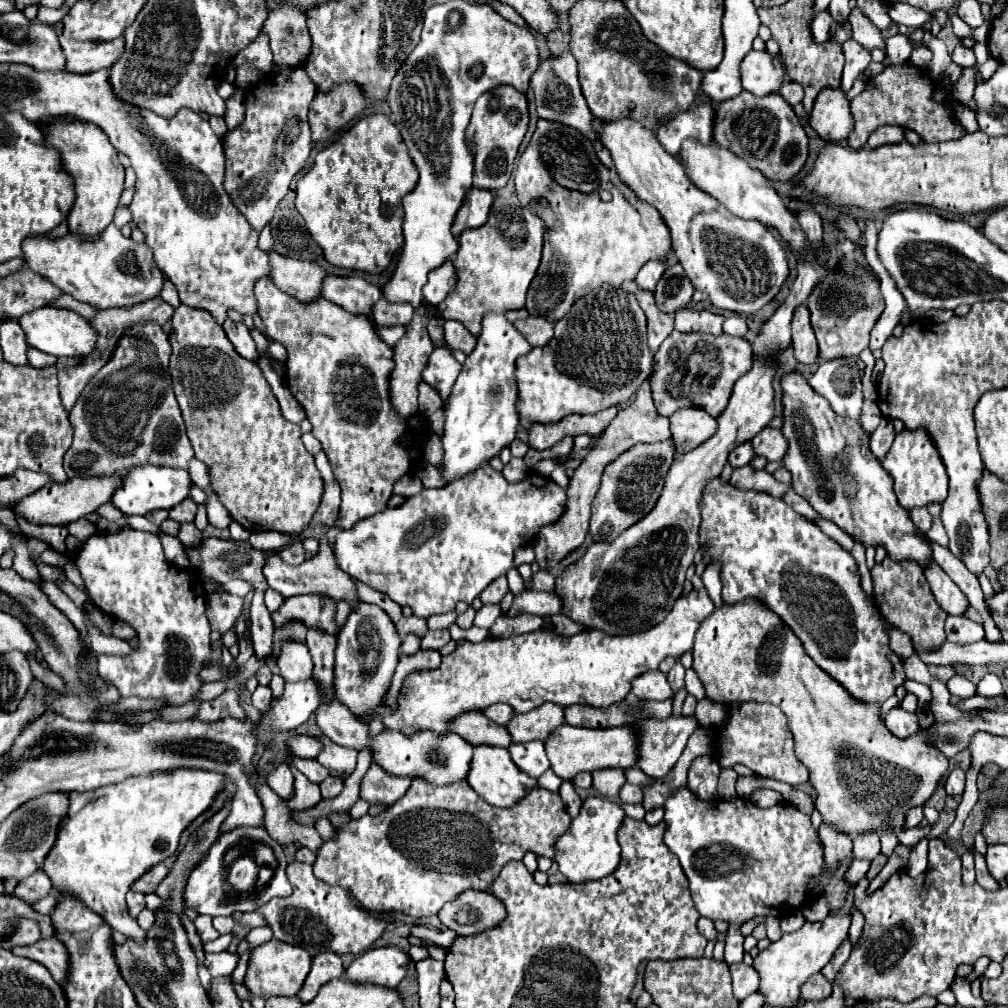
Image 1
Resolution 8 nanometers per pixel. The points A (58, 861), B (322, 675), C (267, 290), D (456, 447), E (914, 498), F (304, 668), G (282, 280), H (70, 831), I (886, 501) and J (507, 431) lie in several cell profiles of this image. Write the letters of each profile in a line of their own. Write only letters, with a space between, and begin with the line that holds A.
A H
B
C
D J
E
F
G
I

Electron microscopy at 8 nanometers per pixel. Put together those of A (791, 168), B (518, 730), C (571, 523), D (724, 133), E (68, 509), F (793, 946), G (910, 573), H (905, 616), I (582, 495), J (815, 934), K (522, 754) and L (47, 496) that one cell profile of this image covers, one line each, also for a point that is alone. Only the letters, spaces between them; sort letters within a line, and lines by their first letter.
A D
B
C I
E L
F J
G H
K

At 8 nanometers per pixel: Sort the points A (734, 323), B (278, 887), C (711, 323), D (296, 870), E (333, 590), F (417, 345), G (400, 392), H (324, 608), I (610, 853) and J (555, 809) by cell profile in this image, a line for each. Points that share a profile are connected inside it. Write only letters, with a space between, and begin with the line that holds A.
A
B
C
D
E
F G
H
I
J

